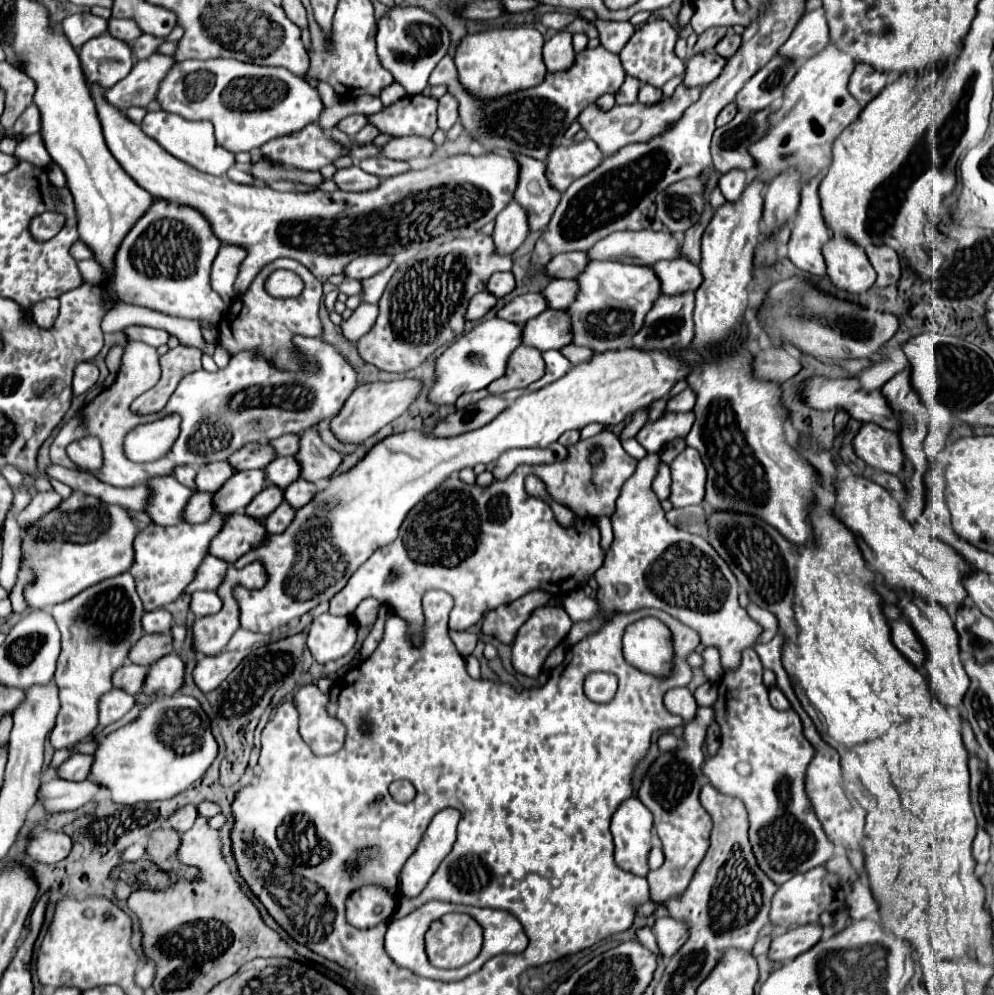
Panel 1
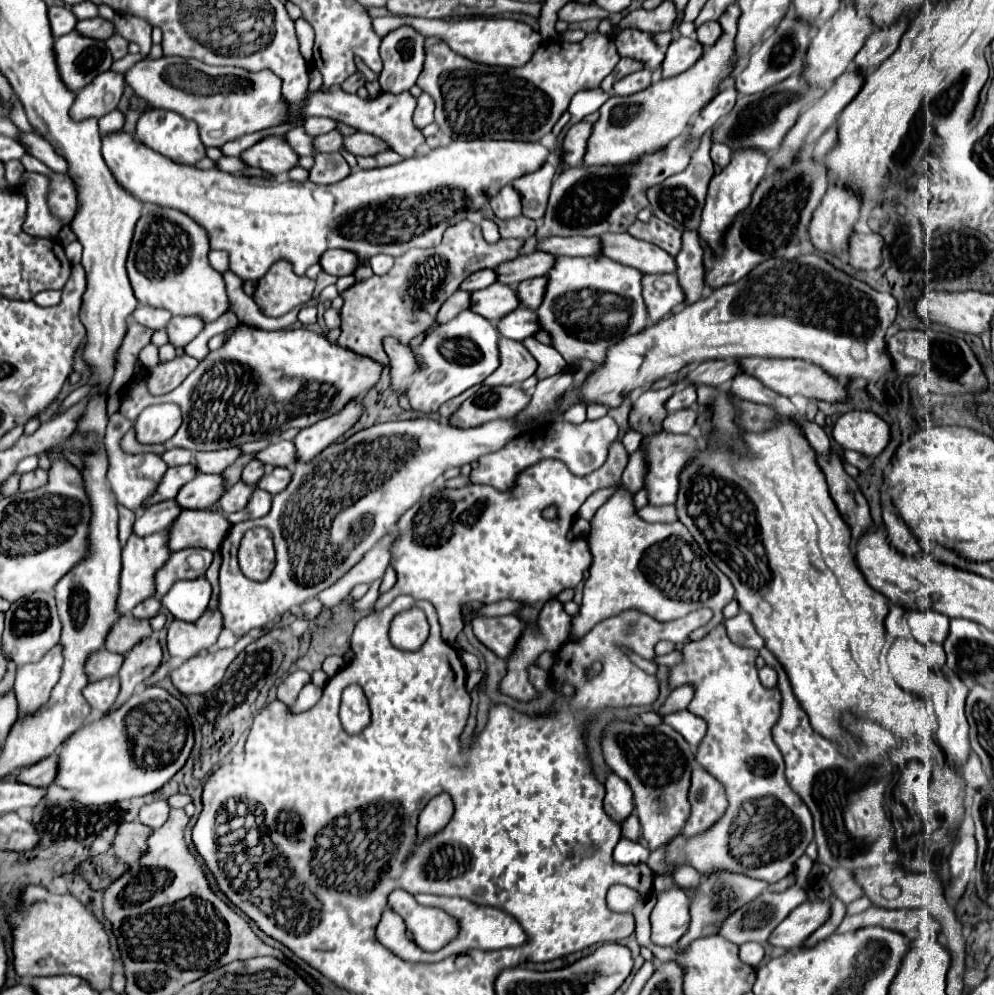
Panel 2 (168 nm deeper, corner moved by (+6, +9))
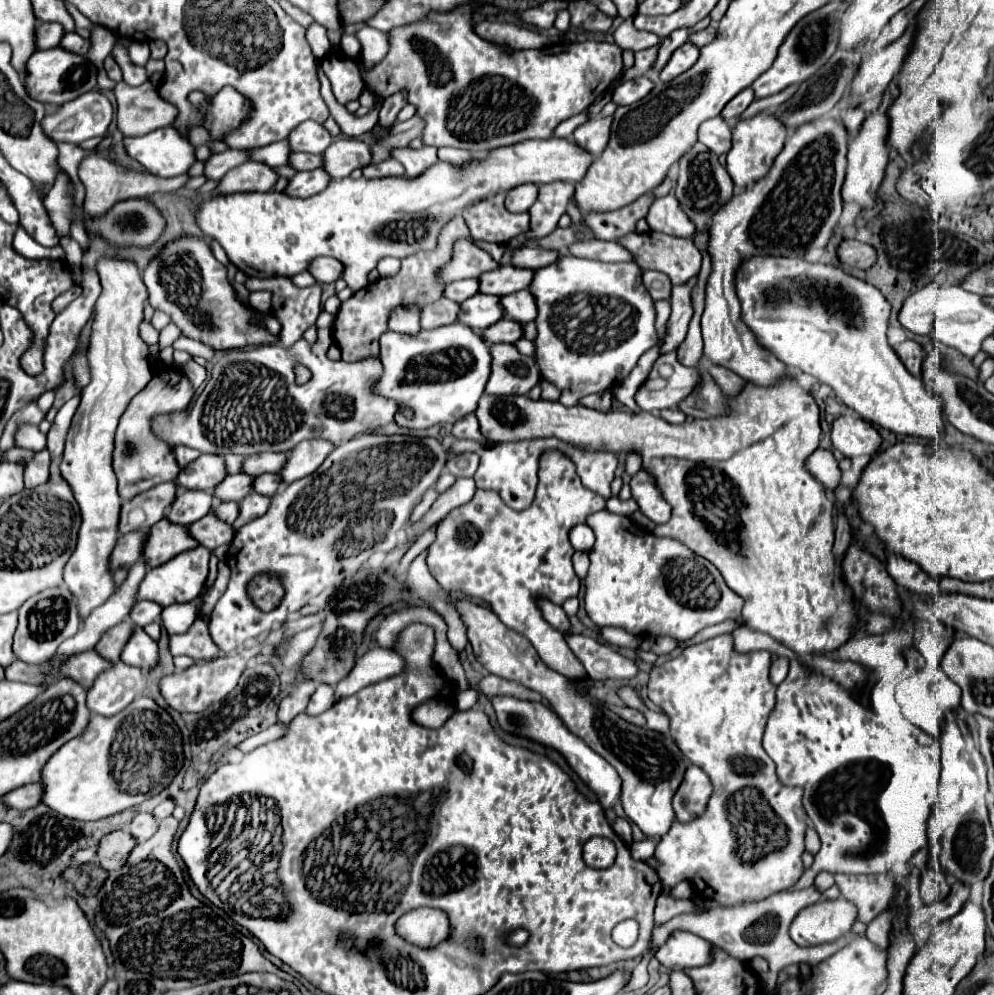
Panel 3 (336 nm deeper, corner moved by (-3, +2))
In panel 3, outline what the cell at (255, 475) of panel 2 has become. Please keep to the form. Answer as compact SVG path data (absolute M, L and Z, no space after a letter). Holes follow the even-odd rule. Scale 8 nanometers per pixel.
M238 473L238 475L228 475L220 487L212 489L212 497L216 497L218 501L240 501L244 499L244 495L248 495L252 491L252 479L250 475Z

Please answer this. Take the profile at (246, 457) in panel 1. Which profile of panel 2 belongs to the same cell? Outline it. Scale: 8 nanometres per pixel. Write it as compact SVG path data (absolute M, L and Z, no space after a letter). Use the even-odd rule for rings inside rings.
M227 448L227 450L215 450L215 452L197 452L195 462L199 466L199 472L219 474L227 466L231 466L239 456L241 456L241 448Z

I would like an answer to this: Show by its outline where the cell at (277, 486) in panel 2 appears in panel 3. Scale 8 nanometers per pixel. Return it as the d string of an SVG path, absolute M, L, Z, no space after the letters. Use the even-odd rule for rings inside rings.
M264 473L264 475L258 475L254 477L252 481L252 489L260 495L266 495L266 497L272 497L280 487L280 477L278 475L272 475L272 473Z

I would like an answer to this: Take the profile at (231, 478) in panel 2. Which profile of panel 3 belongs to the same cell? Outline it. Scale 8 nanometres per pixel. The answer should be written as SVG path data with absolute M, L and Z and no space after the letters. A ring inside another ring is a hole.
M212 513L188 525L188 533L192 535L192 539L196 539L200 545L204 545L210 551L232 541L232 527L228 523L218 521Z

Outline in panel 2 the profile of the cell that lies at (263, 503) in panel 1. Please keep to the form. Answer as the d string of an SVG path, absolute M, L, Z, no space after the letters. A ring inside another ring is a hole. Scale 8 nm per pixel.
M239 480L237 484L233 484L225 494L223 498L219 500L219 506L225 514L233 514L233 512L239 512L247 506L247 500L251 500L251 492L255 490L257 486L251 486L243 480Z

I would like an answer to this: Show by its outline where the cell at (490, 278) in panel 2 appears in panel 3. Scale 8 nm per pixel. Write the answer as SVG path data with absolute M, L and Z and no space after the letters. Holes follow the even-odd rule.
M464 279L464 281L456 281L444 287L444 297L456 303L462 303L476 293L478 293L478 279Z

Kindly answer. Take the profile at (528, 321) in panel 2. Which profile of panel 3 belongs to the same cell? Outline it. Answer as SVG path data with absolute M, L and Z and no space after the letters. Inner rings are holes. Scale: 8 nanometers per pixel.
M500 319L492 327L486 327L482 337L490 345L492 343L514 343L516 339L522 337L522 327L520 327L520 323L516 323L512 319Z

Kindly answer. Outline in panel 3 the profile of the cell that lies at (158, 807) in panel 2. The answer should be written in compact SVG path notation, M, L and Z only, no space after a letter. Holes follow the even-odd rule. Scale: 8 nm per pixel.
M138 813L138 815L132 819L132 823L130 823L130 827L128 827L128 833L130 833L136 841L144 841L144 839L152 837L152 835L156 833L156 829L158 829L158 821L156 821L150 813Z

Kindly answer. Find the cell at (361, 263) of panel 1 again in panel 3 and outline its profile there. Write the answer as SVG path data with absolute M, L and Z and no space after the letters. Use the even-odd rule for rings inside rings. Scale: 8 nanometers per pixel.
M316 257L308 263L308 273L316 279L316 283L334 283L342 277L342 263L332 257Z

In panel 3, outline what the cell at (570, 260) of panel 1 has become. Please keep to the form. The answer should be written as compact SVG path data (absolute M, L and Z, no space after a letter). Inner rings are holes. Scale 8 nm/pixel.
M512 265L498 267L498 269L488 271L478 277L480 279L480 293L496 295L496 297L516 293L516 291L526 289L530 285L532 275L534 275L534 271L512 267Z

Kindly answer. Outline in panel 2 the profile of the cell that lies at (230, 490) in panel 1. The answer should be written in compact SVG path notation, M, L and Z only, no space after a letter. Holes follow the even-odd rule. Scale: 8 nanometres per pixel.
M197 474L195 480L191 480L189 484L185 484L179 490L177 502L181 508L205 510L205 508L219 504L223 490L227 490L227 482L225 482L223 474L219 474L219 476Z

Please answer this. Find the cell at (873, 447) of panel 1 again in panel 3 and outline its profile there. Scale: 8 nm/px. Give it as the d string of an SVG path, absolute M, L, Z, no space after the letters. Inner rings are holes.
M840 415L830 425L832 447L842 455L854 459L860 455L876 455L882 437L874 425L862 421L858 415Z

